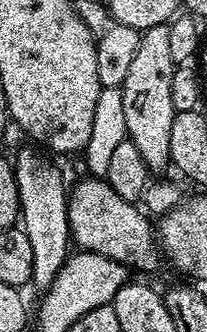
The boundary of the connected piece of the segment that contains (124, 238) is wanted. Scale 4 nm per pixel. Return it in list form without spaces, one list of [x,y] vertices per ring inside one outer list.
[[[84,178],[69,188],[69,235],[78,249],[111,258],[130,270],[153,272],[161,264],[162,253],[150,217],[134,201],[119,198],[104,178]]]

